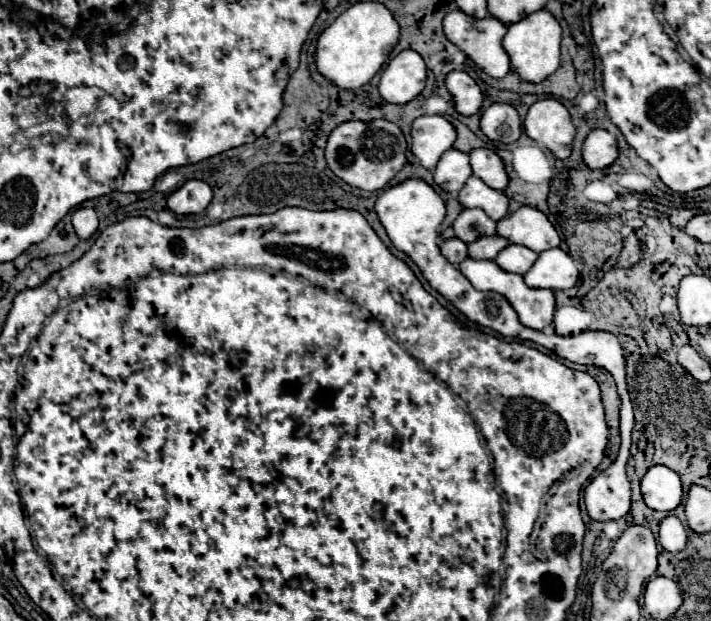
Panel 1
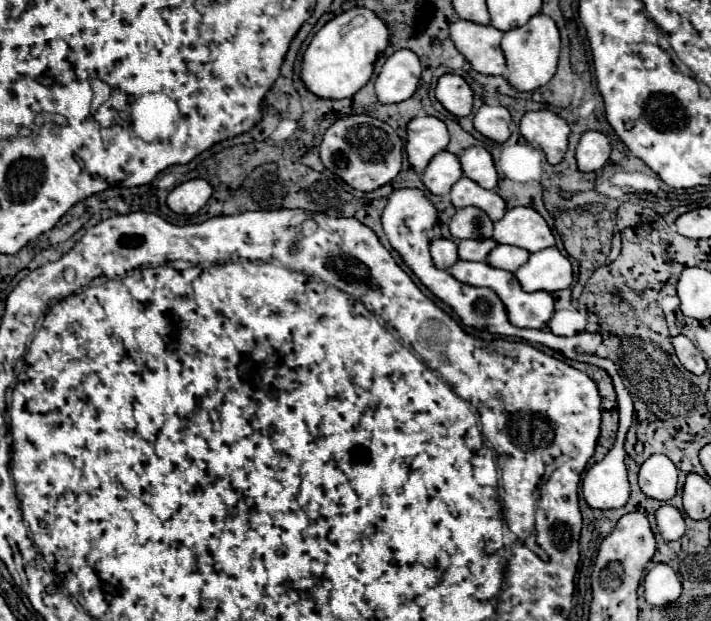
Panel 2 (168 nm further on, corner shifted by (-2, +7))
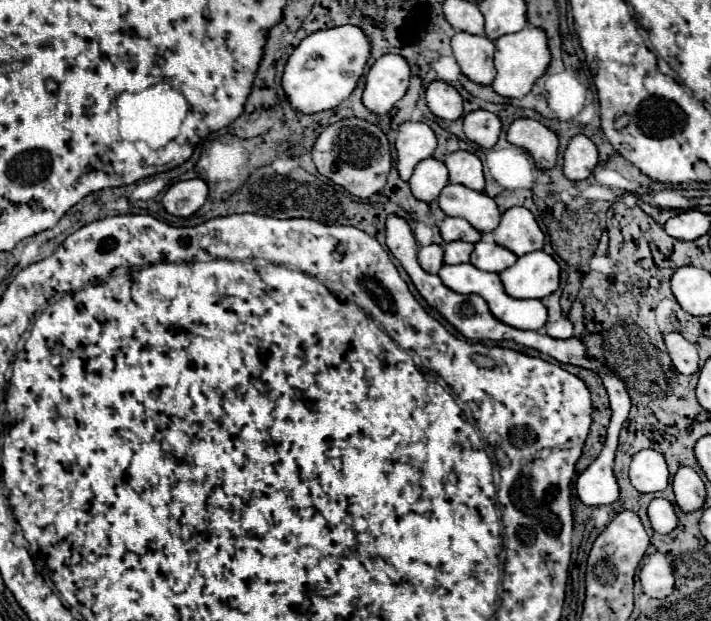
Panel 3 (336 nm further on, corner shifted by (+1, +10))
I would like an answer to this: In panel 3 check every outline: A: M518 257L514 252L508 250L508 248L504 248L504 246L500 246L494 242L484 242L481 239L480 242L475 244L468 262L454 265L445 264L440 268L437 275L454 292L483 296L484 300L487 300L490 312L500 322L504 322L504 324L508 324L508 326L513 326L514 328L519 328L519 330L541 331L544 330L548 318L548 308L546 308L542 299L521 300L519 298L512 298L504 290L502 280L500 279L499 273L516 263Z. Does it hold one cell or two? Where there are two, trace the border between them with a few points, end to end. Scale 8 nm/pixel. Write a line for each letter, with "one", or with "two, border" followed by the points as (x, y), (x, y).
A: two, border (468, 261), (478, 268), (498, 273)

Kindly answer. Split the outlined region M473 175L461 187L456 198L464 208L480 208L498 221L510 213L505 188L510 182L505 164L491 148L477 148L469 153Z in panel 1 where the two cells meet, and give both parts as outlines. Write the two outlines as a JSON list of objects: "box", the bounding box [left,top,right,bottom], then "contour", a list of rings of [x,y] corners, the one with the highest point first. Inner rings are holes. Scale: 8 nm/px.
[{"box":[469,148,510,191],"contour":[[[477,148],[469,153],[473,175],[481,178],[485,185],[495,190],[505,191],[510,182],[505,164],[497,152],[491,148]]]},{"box":[456,175,510,221],"contour":[[[471,175],[461,187],[456,198],[464,208],[480,208],[485,211],[492,220],[498,221],[510,213],[509,198],[504,191],[495,190],[482,182],[481,178]]]}]

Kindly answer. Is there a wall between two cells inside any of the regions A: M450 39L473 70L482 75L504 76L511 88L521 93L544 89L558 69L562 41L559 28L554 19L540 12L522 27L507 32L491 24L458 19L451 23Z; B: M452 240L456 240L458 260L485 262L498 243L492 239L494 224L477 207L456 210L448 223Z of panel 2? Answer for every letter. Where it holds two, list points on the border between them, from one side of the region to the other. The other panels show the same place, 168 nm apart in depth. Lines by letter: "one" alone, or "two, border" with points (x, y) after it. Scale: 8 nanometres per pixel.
A: two, border (503, 32), (499, 45), (505, 60), (504, 75)
B: two, border (491, 238), (465, 238), (457, 242)

